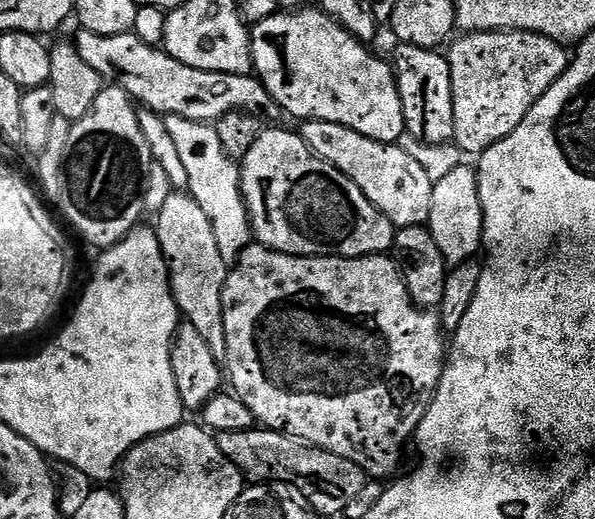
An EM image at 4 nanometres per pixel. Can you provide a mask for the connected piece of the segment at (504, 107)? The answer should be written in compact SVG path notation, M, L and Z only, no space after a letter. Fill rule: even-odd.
M505 29L489 33L467 31L459 36L450 42L451 50L446 50L445 53L450 65L450 78L453 79L454 142L463 150L464 154L481 155L493 143L510 135L524 121L524 117L532 109L533 103L541 95L545 95L545 91L567 70L570 58L569 53L563 50L566 48L560 42L549 39L540 33L530 33L520 29Z

